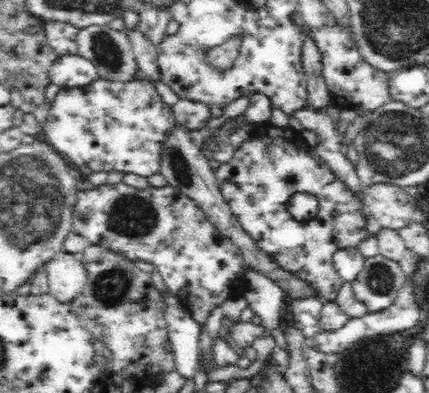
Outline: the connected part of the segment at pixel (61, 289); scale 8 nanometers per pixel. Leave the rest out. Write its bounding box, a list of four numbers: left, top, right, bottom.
[44,252,87,302]

